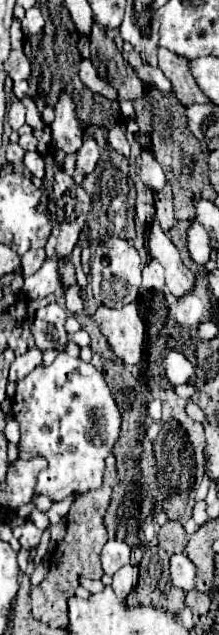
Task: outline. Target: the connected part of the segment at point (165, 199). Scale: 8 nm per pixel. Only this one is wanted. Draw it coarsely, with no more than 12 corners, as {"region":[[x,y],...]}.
{"region":[[169,184],[155,194],[155,220],[165,232],[177,222]]}

